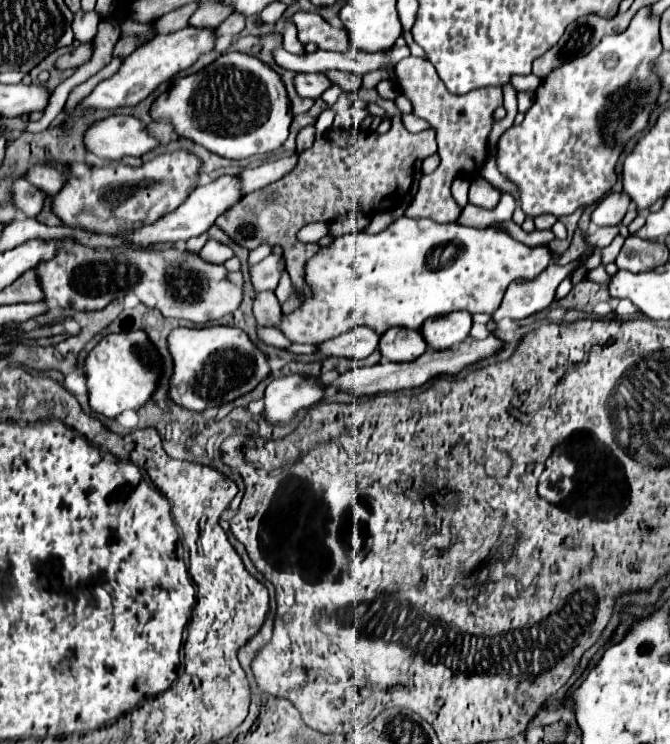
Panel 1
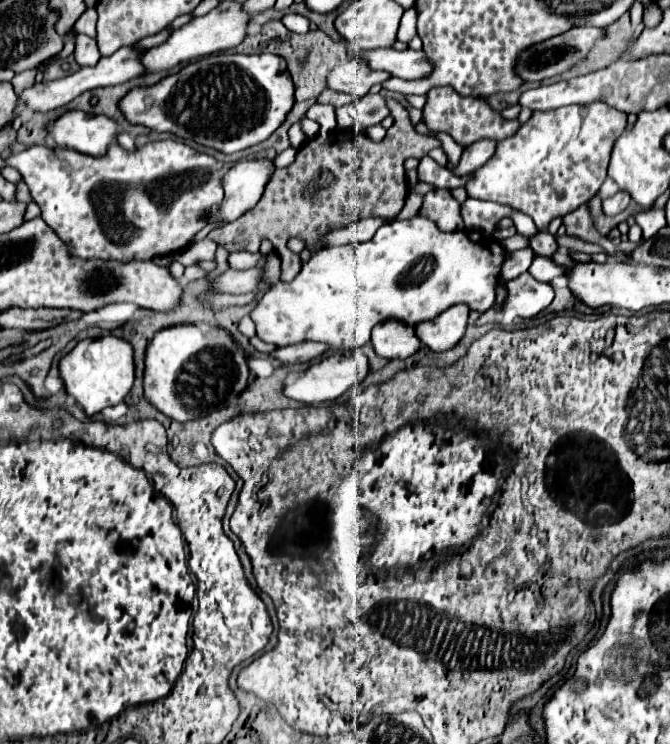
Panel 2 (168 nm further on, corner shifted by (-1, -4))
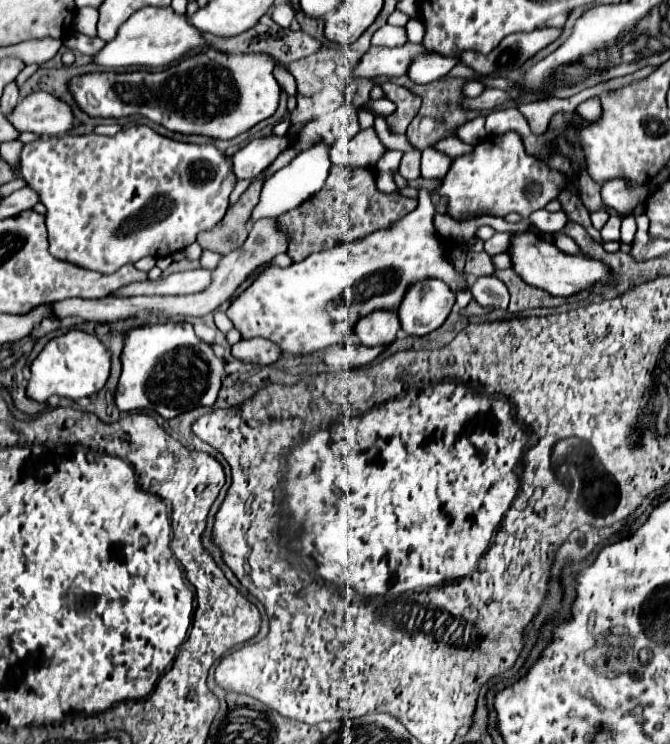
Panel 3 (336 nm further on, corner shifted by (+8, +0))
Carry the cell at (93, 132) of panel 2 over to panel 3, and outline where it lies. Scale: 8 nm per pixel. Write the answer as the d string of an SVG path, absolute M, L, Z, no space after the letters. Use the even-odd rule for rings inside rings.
M33 92L27 98L19 100L19 104L13 110L13 114L9 116L9 120L19 132L33 132L37 136L63 136L63 134L69 134L71 130L75 130L79 126L71 106L61 102L55 96L47 94L47 92Z

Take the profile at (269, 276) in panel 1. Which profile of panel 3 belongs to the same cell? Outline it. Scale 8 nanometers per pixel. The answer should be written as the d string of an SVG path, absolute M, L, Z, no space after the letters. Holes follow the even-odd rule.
M197 268L189 272L177 272L167 278L161 278L157 282L145 280L141 284L131 284L129 288L121 288L121 296L133 296L133 294L159 294L159 296L185 296L203 292L211 284L211 270Z

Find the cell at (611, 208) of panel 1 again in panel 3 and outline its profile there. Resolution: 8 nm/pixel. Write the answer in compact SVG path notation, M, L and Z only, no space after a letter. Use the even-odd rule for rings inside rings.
M609 180L603 184L601 188L601 198L603 204L615 212L619 212L621 216L631 214L631 210L645 202L645 196L649 196L647 186L637 186L637 188L629 188L623 180Z

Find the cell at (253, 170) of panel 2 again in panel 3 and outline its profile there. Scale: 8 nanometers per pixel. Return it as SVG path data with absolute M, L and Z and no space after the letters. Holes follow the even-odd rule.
M269 136L269 138L251 140L245 148L237 150L231 156L235 182L259 176L267 166L273 164L279 152L285 150L287 146L291 146L291 140L287 136Z

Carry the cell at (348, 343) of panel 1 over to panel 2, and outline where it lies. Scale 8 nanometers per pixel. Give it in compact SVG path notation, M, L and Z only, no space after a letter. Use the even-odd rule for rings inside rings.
M302 342L302 344L292 344L292 346L276 348L274 352L270 352L270 356L278 358L282 364L302 364L302 362L310 362L312 358L324 354L326 350L328 350L326 344Z

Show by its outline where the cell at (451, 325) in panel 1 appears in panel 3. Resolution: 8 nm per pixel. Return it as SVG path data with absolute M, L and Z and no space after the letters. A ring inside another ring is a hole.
M441 280L417 284L417 288L409 288L401 308L397 310L401 330L409 336L431 334L449 318L453 304L455 296L449 292L447 284L441 284Z

